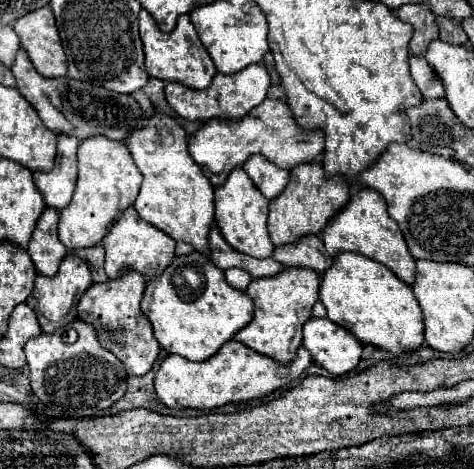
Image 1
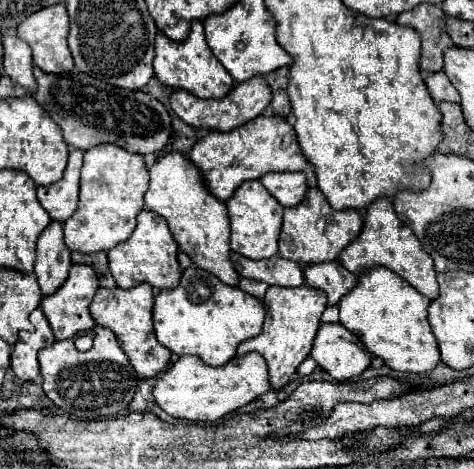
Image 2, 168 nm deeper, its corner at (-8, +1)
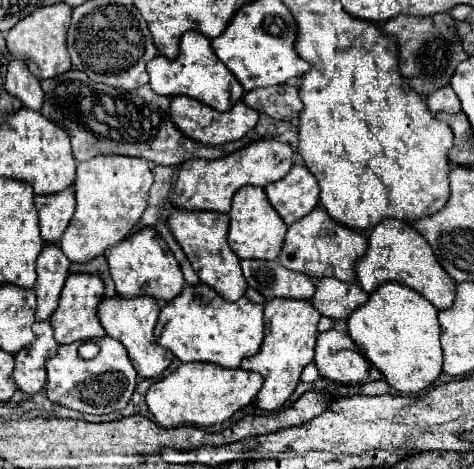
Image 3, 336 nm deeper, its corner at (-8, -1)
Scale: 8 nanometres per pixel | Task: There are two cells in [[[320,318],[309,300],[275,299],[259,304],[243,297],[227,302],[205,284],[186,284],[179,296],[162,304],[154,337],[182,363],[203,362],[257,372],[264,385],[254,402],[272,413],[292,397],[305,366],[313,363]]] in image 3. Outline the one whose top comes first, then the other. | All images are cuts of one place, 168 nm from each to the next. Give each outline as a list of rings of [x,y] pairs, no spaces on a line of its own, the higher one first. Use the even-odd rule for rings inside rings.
[[[186,284],[182,293],[162,304],[154,337],[182,363],[203,362],[238,369],[244,358],[260,351],[265,335],[264,305],[243,297],[227,302],[205,284]]]
[[[275,299],[263,303],[265,335],[258,354],[244,358],[240,368],[257,372],[264,381],[262,389],[255,398],[258,408],[272,413],[282,409],[288,398],[292,397],[305,366],[313,363],[318,331],[317,325],[322,315],[316,311],[312,301],[294,299]]]

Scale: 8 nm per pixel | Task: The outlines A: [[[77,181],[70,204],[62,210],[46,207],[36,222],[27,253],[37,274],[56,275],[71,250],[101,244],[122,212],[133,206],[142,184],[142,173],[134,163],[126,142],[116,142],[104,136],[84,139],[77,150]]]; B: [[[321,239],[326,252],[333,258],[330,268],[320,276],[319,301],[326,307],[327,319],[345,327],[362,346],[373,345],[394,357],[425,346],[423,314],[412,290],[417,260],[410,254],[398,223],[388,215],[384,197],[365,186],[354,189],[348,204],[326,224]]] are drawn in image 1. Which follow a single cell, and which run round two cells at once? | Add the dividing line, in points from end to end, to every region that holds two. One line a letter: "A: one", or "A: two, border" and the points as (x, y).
A: two, border (59, 210), (57, 239), (69, 251)
B: two, border (333, 258), (336, 254), (344, 251), (359, 252), (381, 262), (393, 274), (411, 286)

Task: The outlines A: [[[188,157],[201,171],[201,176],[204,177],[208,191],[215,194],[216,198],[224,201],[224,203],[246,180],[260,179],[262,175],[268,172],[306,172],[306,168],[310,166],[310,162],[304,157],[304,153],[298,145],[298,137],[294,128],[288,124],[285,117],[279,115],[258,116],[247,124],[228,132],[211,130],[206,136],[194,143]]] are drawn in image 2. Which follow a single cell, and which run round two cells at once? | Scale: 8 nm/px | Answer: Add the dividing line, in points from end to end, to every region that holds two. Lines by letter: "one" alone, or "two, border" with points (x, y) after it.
A: one

